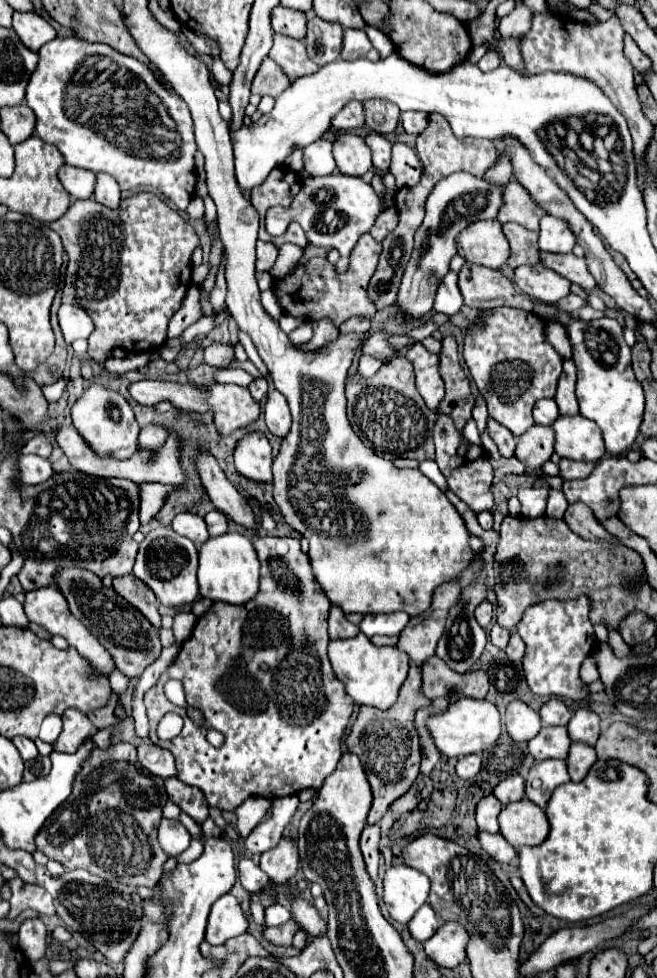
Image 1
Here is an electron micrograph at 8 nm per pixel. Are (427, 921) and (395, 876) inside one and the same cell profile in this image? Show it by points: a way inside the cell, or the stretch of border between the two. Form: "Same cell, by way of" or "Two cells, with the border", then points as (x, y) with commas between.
Two cells, with the border (407, 925), (416, 914), (416, 911), (422, 905), (429, 902)

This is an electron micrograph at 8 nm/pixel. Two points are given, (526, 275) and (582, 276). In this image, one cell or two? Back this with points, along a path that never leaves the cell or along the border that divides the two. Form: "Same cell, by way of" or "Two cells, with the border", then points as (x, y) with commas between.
Two cells, with the border (539, 262), (548, 269), (556, 271), (562, 277), (569, 279), (571, 284)

